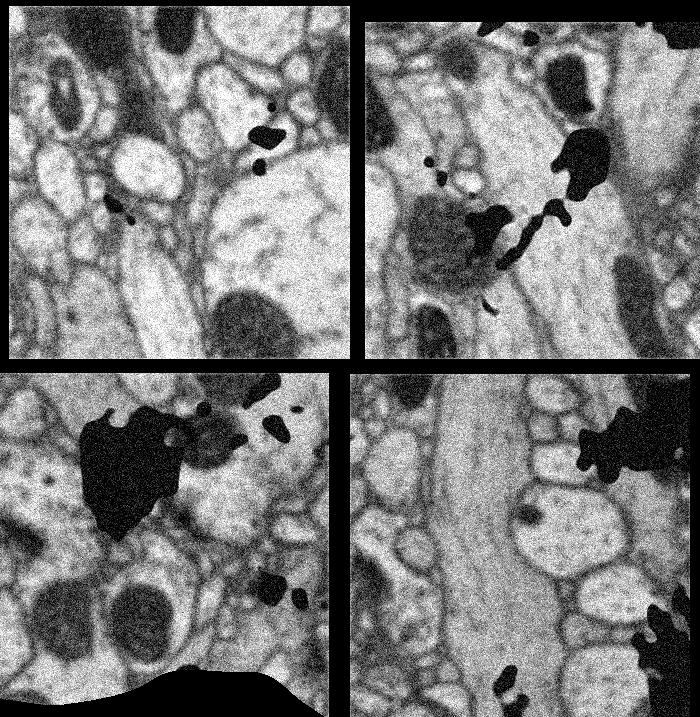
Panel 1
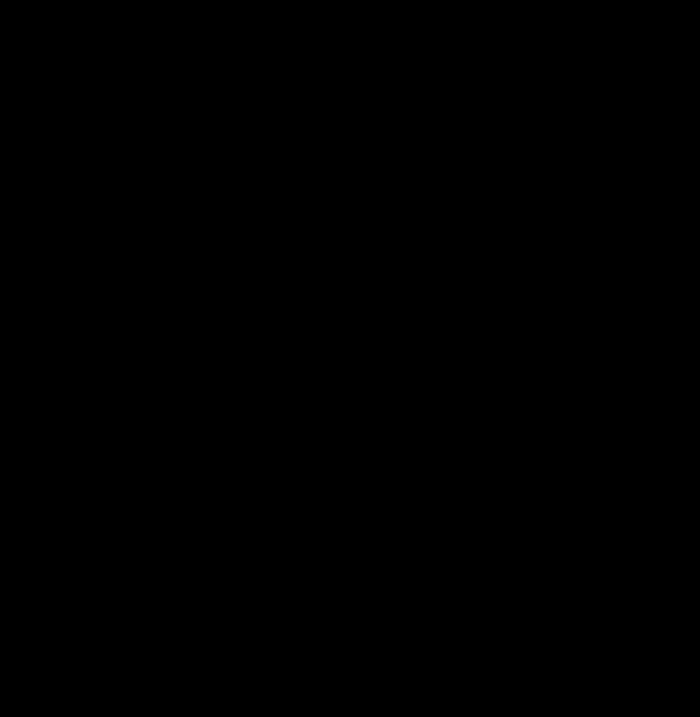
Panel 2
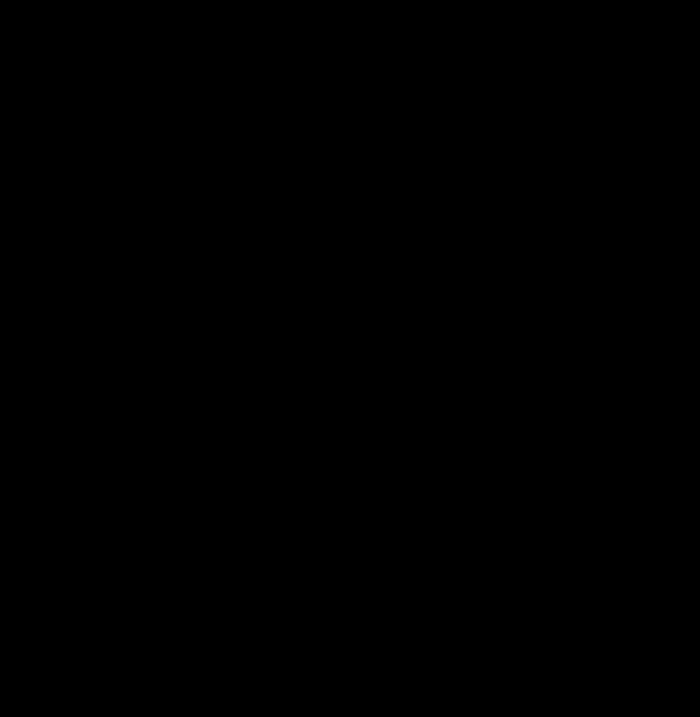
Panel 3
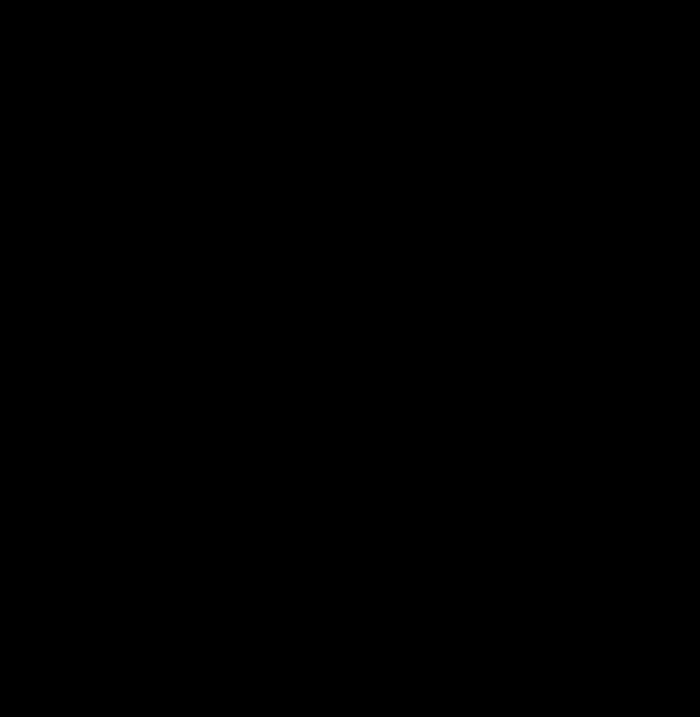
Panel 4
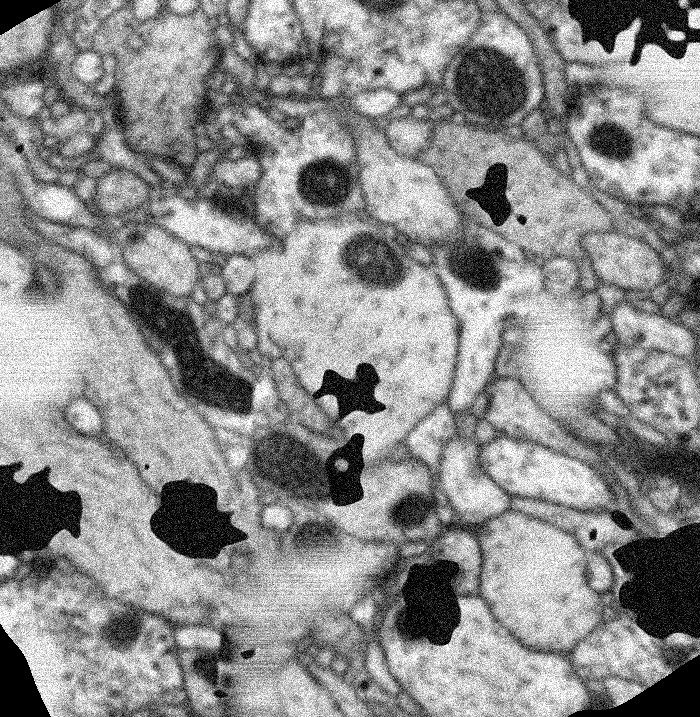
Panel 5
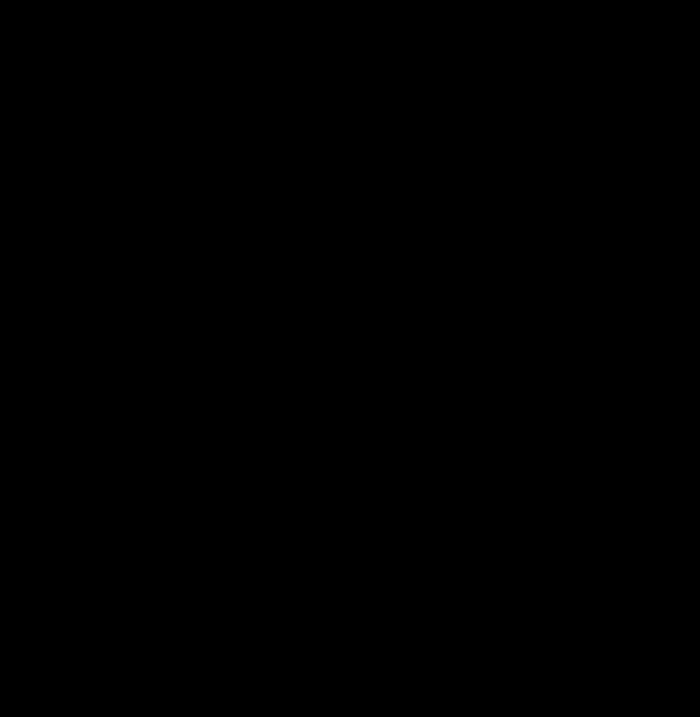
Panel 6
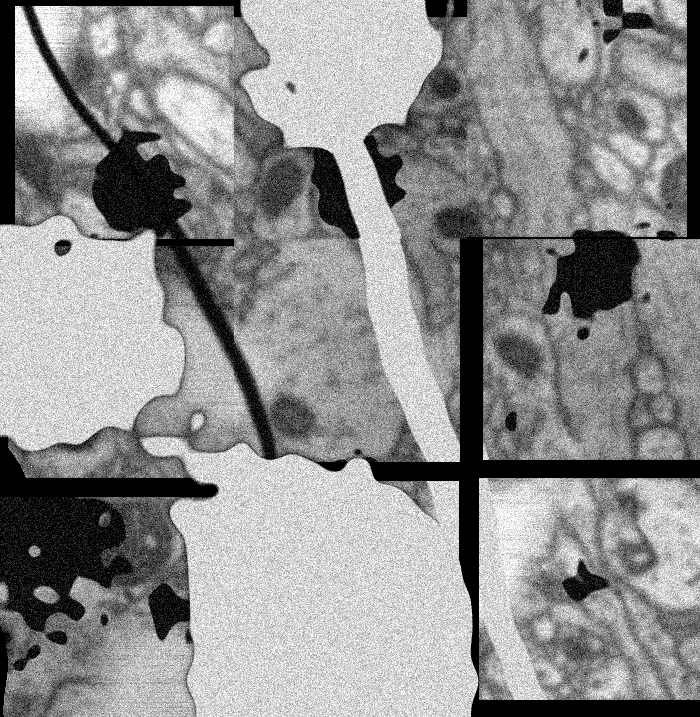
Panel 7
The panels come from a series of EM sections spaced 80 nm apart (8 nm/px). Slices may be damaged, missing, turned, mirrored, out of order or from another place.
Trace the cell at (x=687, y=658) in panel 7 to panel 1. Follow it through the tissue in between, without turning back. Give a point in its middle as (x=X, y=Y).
(x=578, y=631)

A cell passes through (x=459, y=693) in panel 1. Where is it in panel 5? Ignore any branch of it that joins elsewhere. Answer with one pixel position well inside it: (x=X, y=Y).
(x=28, y=99)

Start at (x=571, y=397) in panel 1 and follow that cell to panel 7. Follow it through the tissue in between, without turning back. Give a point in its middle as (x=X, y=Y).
(x=650, y=380)

